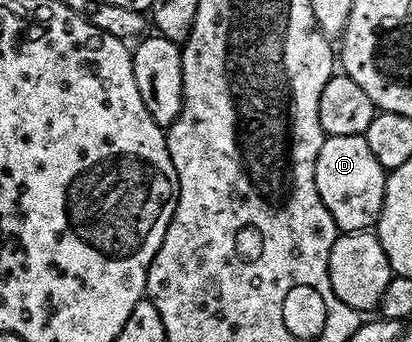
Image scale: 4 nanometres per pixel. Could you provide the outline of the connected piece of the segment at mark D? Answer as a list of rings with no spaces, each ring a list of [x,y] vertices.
[[[358,135],[325,136],[318,151],[318,163],[314,167],[314,179],[318,195],[330,211],[340,233],[363,233],[371,230],[380,220],[384,206],[384,182],[386,170],[370,151],[370,143]]]

